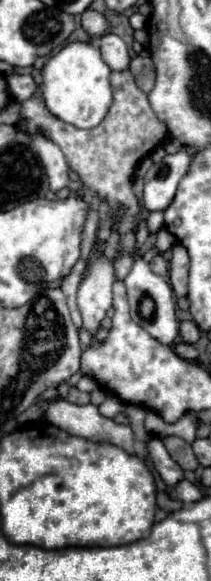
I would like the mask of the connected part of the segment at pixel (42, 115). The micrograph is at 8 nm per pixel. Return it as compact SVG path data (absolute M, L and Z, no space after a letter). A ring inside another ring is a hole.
M128 70L112 72L110 82L112 82L112 92L114 92L114 104L108 116L104 118L104 122L100 122L100 126L90 128L90 130L80 130L72 124L66 124L58 120L56 116L52 116L46 110L46 106L36 96L32 96L30 100L20 104L22 122L18 124L18 128L26 130L28 134L34 134L34 132L48 134L48 138L54 140L62 148L68 166L80 174L80 180L88 188L96 190L98 196L108 198L112 210L116 210L118 206L126 208L126 216L122 218L118 228L120 228L122 254L128 254L136 242L136 234L132 232L132 228L134 228L134 216L138 212L138 200L132 192L132 174L142 158L146 158L154 148L166 142L168 130L154 116L146 94L136 86Z

